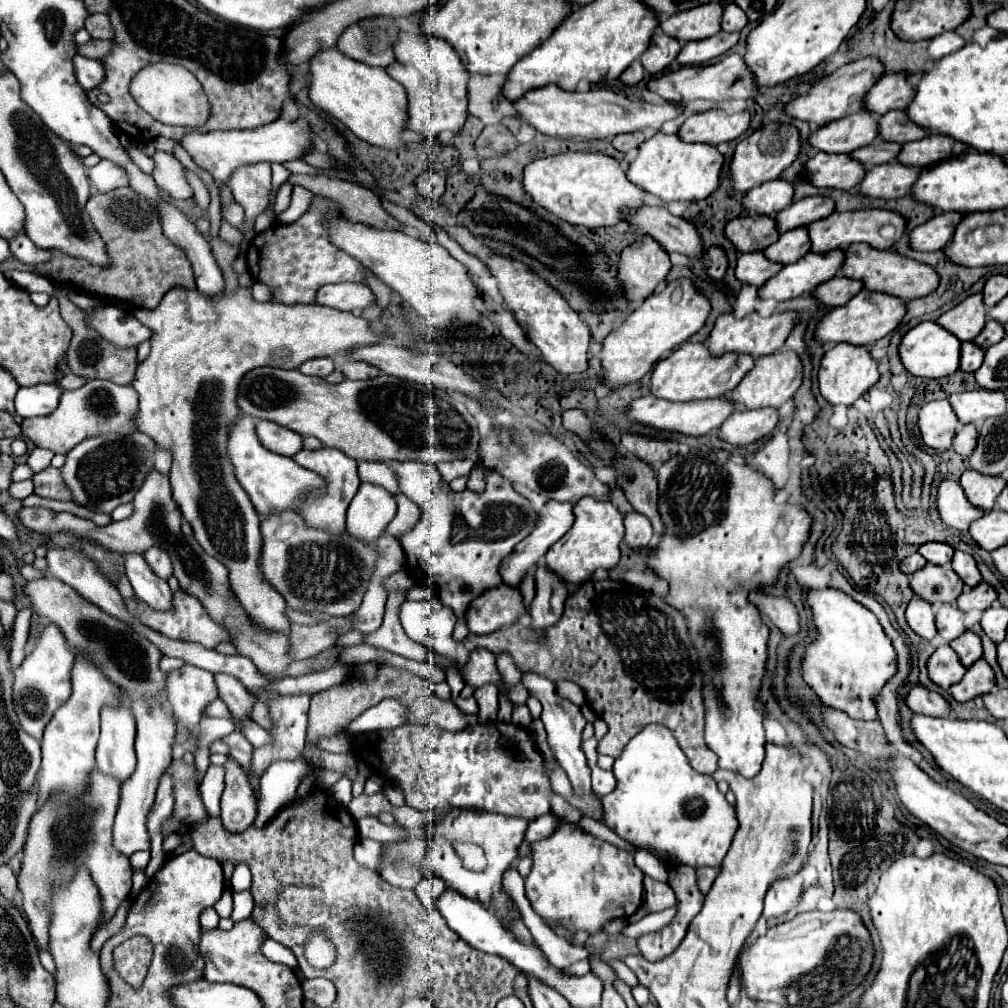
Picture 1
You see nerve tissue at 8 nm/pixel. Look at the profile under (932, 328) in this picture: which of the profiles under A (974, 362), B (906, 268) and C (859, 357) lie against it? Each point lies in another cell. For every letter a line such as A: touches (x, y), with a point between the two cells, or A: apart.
A: touches (959, 355)
B: apart
C: apart

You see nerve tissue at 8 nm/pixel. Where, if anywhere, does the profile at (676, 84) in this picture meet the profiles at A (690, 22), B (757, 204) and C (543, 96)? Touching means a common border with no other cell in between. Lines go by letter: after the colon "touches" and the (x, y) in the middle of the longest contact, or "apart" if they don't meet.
A: apart
B: apart
C: touches (672, 102)

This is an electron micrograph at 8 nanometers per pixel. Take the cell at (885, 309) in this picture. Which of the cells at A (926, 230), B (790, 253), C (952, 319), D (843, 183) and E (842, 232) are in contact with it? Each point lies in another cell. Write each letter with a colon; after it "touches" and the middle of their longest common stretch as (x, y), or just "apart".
A: apart
B: apart
C: apart
D: apart
E: apart

